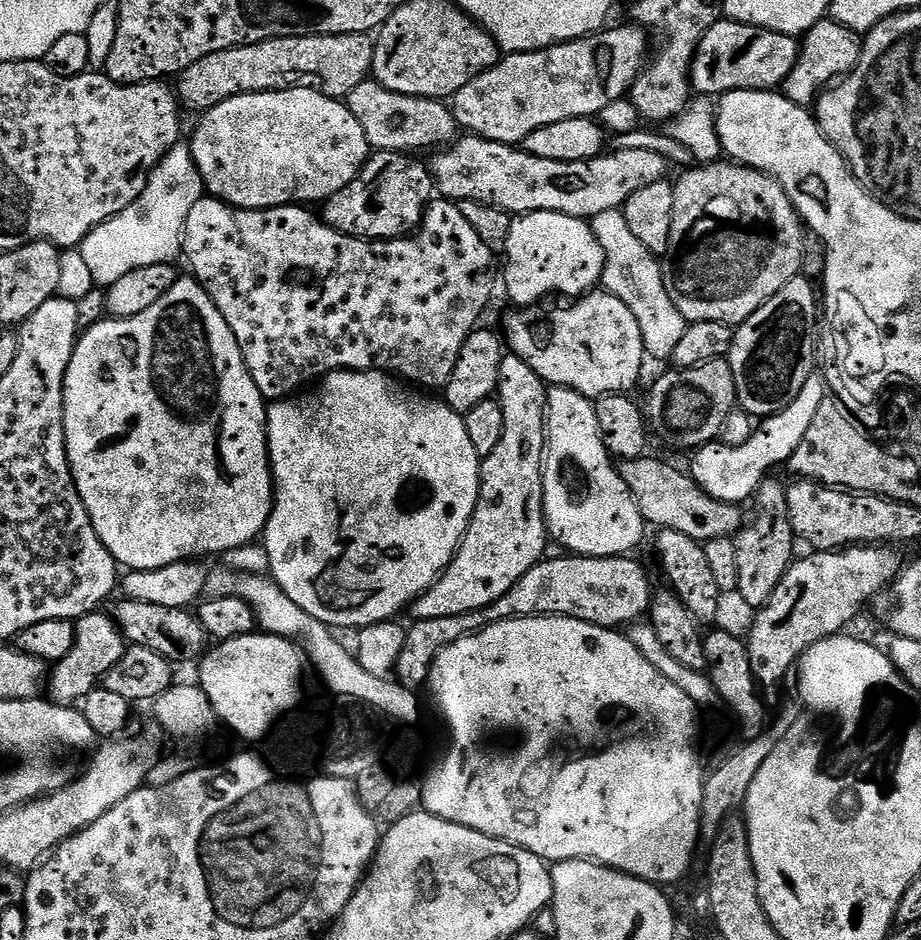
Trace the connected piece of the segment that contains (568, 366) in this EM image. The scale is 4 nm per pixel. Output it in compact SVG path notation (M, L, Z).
M593 290L573 304L576 304L573 308L557 314L549 344L540 344L526 317L506 317L502 336L507 351L527 360L530 370L542 377L545 385L569 388L589 398L631 393L646 361L638 318L630 314L626 302L611 296L607 290Z

